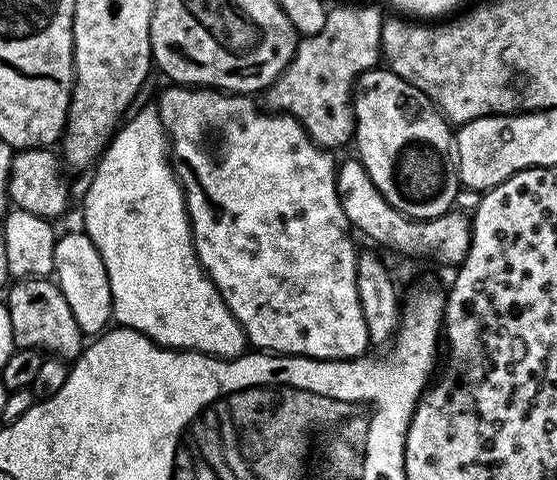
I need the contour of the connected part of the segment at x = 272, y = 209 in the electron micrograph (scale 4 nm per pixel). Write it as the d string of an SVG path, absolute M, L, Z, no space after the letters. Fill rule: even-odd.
M168 86L160 96L160 121L168 133L170 159L176 178L184 190L184 205L188 207L188 222L192 226L192 244L196 247L196 257L212 279L212 284L222 294L226 306L242 326L244 339L253 349L281 356L307 356L309 360L354 360L363 357L367 353L364 351L369 351L370 345L366 334L366 318L362 318L362 302L358 302L358 247L356 248L355 242L352 241L353 233L336 193L337 161L332 161L333 153L320 147L293 116L275 110L265 110L252 100L255 99L248 94L187 86Z

